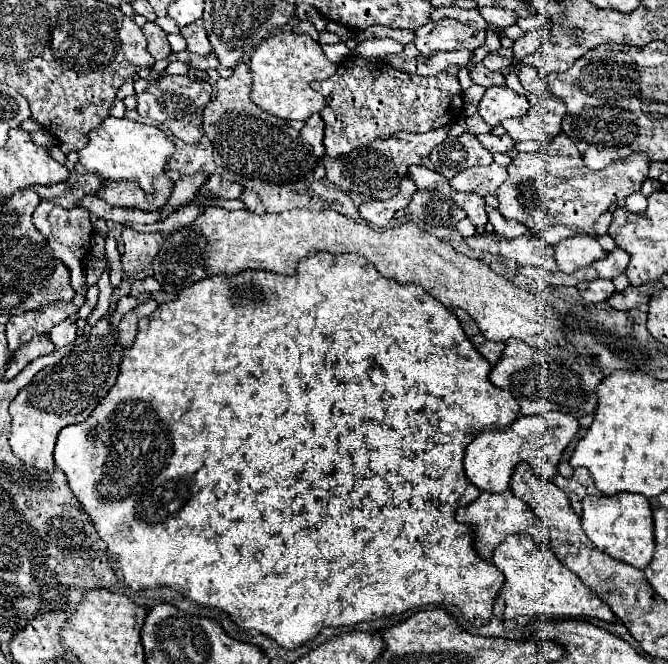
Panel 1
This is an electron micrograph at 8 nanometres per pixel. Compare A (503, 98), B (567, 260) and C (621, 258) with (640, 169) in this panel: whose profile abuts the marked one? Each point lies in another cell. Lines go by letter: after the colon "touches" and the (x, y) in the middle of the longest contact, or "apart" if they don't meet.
A: apart
B: touches (588, 235)
C: apart

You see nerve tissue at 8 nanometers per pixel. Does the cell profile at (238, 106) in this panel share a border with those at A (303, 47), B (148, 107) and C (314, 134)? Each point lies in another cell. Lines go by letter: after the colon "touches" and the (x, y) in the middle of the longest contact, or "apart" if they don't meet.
A: touches (254, 102)
B: touches (204, 110)
C: touches (307, 142)

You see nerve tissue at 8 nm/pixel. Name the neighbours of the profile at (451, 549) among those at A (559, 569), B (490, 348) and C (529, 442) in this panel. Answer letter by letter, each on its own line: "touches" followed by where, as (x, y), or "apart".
A: touches (502, 575)
B: touches (476, 349)
C: touches (472, 441)

